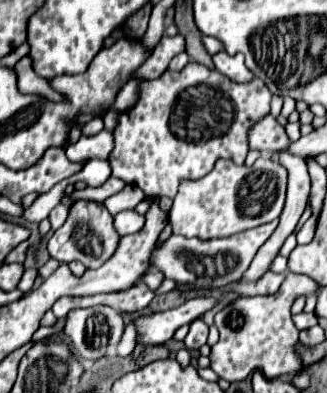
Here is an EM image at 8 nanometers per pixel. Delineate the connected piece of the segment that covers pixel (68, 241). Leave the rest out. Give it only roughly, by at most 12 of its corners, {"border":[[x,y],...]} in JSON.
{"border":[[75,201],[49,255],[101,267],[119,235],[103,203]]}

